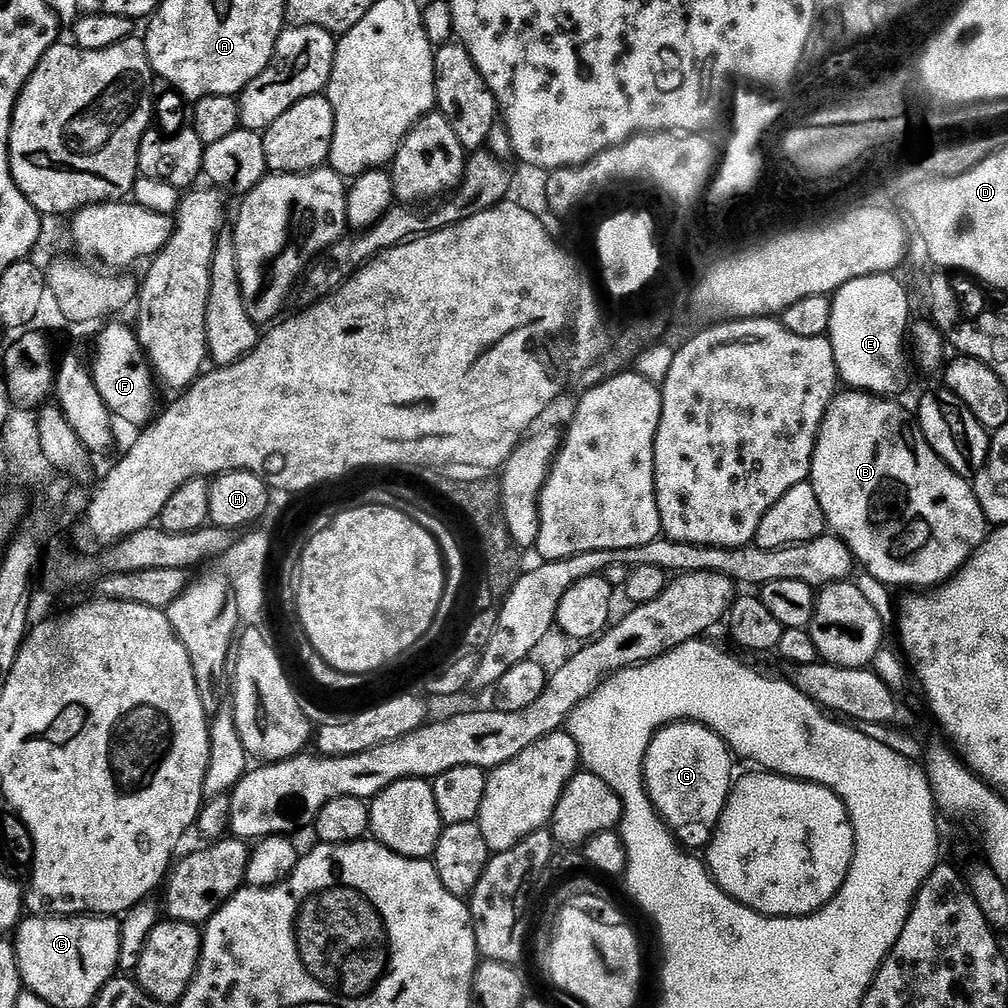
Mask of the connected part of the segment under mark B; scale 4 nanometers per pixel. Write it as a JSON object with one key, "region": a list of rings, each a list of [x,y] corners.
{"region":[[[840,390],[832,400],[832,405],[826,410],[824,421],[820,423],[820,433],[816,439],[816,449],[812,459],[812,475],[810,483],[814,494],[818,494],[818,502],[822,502],[822,514],[825,525],[830,529],[831,535],[838,536],[846,542],[846,546],[852,551],[855,563],[860,564],[876,580],[884,584],[910,584],[914,590],[926,590],[931,586],[938,586],[945,580],[955,575],[961,567],[979,548],[985,538],[988,537],[990,525],[984,517],[982,506],[976,497],[975,487],[965,477],[953,470],[938,453],[926,442],[919,423],[900,404],[895,404],[895,399],[885,398],[870,392],[859,390]]]}

